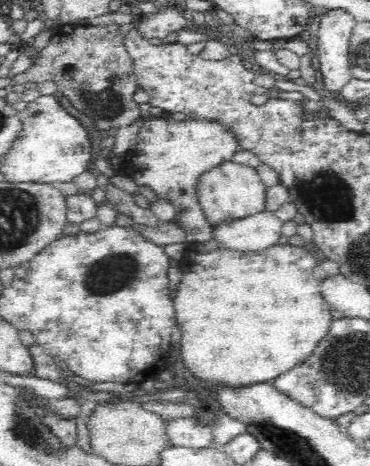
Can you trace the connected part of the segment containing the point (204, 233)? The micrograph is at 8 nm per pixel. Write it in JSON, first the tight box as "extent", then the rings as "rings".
{"extent":[116,114,241,243],"rings":[[[144,114],[140,124],[138,125],[137,141],[134,143],[133,149],[130,149],[123,155],[123,162],[116,169],[117,175],[125,175],[131,177],[135,181],[135,185],[139,187],[149,187],[152,189],[156,197],[163,197],[175,208],[177,219],[174,223],[185,232],[186,243],[209,241],[213,237],[212,229],[203,212],[203,206],[199,202],[199,188],[197,183],[199,179],[211,171],[213,167],[232,161],[232,157],[237,150],[241,149],[237,145],[234,135],[225,129],[224,125],[216,121],[205,121],[201,119],[186,118],[182,121],[175,121],[173,118],[159,118],[150,114]]]}

